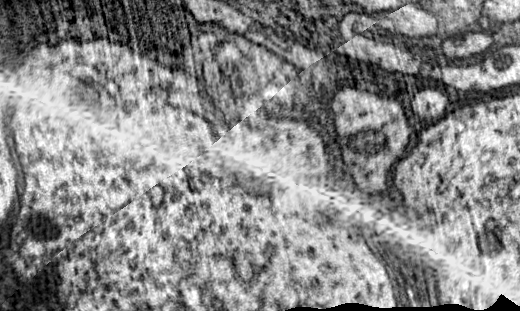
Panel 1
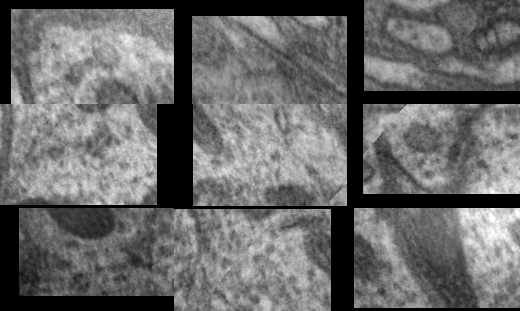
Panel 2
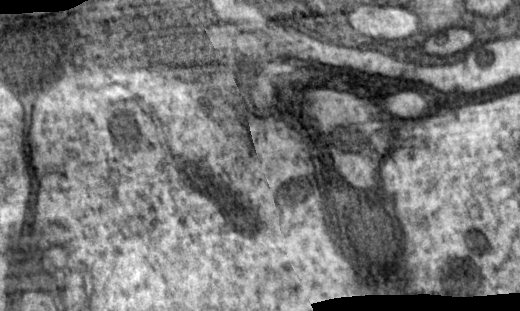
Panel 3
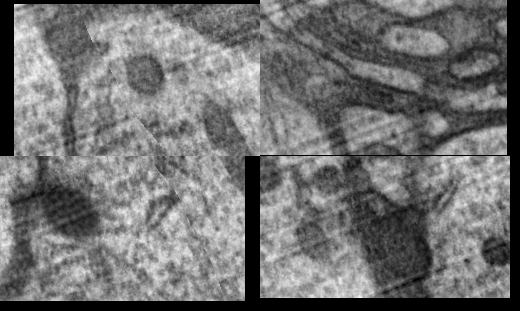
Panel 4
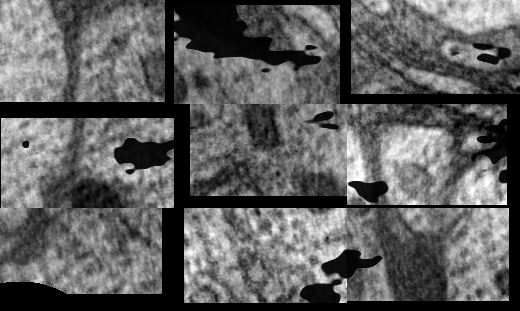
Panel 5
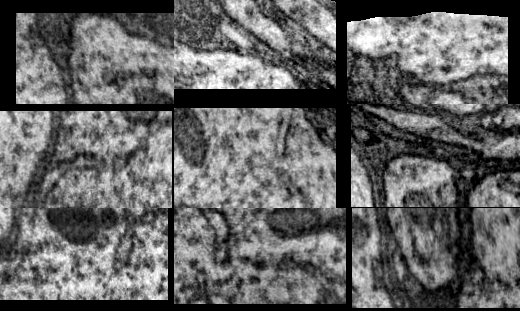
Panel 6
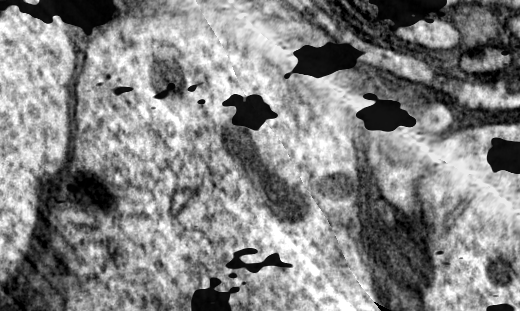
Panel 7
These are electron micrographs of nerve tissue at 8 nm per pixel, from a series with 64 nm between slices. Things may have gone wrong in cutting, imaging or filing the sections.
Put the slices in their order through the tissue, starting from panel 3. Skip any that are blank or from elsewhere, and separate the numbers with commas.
3, 1, 7, 4, 5, 2, 6

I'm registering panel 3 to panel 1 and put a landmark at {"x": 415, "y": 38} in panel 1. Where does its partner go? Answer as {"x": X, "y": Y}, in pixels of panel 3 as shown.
{"x": 399, "y": 41}

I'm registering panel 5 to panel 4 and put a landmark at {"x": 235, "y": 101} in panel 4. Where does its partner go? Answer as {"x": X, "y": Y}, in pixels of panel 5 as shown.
{"x": 279, "y": 104}

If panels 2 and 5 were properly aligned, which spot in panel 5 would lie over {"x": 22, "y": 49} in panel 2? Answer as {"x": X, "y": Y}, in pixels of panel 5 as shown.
{"x": 75, "y": 6}

